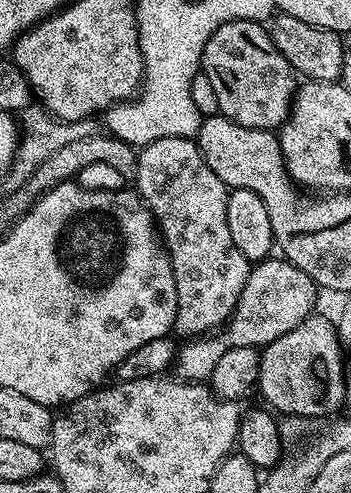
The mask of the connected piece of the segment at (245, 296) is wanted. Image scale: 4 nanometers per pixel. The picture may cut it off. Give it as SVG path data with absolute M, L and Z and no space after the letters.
M268 257L256 262L245 281L245 289L241 289L241 297L231 318L227 320L221 333L211 333L206 337L195 337L184 342L187 344L178 348L175 357L174 374L189 383L210 380L213 369L217 369L217 361L225 357L228 347L262 349L277 341L277 337L285 337L289 329L297 329L297 325L301 325L301 321L305 321L316 310L315 294L315 282L289 260Z

